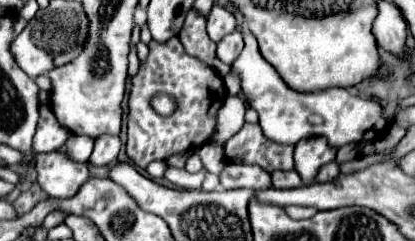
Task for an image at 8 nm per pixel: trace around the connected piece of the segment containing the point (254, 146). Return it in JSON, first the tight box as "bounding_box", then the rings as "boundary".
{"bounding_box":[225,123,293,171],"boundary":[[[245,123],[227,149],[225,155],[233,163],[255,163],[265,171],[293,169],[293,147],[267,141],[257,123]]]}

